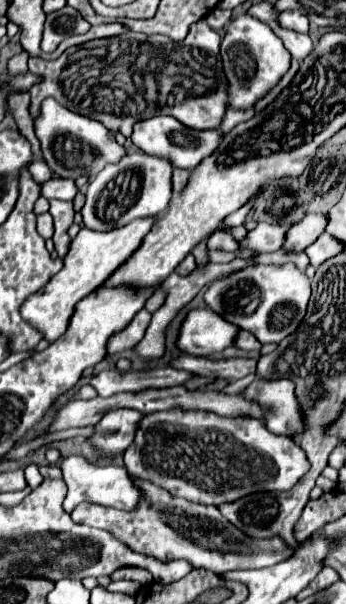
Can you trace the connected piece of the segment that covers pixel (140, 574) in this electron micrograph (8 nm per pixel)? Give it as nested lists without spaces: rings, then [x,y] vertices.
[[[119,567],[115,573],[111,573],[109,577],[111,581],[117,581],[117,579],[133,579],[133,581],[139,581],[141,585],[147,585],[153,581],[151,573],[147,573],[147,569],[141,569],[141,567]]]

